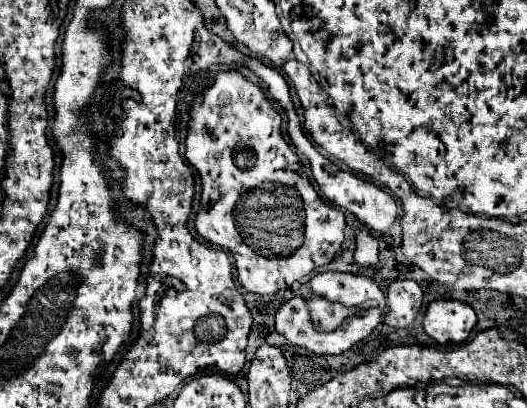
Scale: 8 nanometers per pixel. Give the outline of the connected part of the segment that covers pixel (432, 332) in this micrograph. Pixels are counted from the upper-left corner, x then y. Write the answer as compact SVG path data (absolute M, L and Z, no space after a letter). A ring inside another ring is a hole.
M434 300L426 308L424 330L438 344L460 344L476 324L474 310L458 300Z

